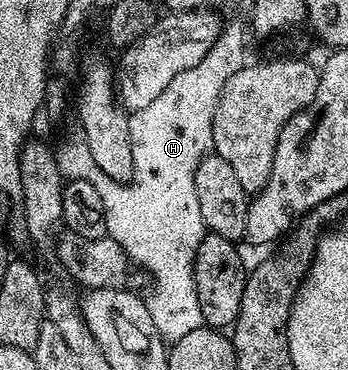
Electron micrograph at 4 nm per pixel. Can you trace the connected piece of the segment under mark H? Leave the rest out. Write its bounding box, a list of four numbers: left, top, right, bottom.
[90,25,247,343]

